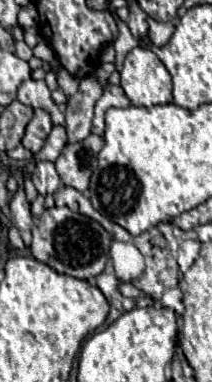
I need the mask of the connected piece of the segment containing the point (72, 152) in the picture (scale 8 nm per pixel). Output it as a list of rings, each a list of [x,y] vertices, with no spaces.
[[[89,135],[77,145],[63,147],[59,159],[55,161],[55,169],[63,185],[73,187],[77,191],[85,191],[89,187],[89,179],[93,169],[97,167],[97,155],[101,151],[101,145],[103,139],[99,135]]]

